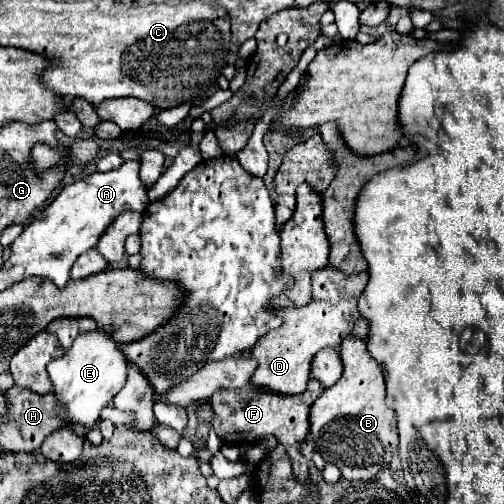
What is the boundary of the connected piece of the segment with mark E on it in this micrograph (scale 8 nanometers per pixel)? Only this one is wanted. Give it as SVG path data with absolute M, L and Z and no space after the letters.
M94 329L80 333L66 351L66 355L48 363L48 375L54 383L54 393L62 407L66 407L66 415L70 417L70 427L88 427L92 429L100 419L100 411L112 401L112 397L124 387L128 377L128 359L120 349L120 343L114 339L110 331Z

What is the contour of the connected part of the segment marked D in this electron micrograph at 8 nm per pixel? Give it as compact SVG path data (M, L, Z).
M324 267L312 275L312 303L304 307L286 307L280 311L284 317L282 327L266 333L252 349L252 355L258 359L258 371L252 377L252 383L262 389L270 389L282 395L298 395L306 391L310 379L310 365L314 355L324 347L340 347L342 339L350 333L364 337L368 323L358 311L358 297L368 285L370 275L344 275L334 267Z

